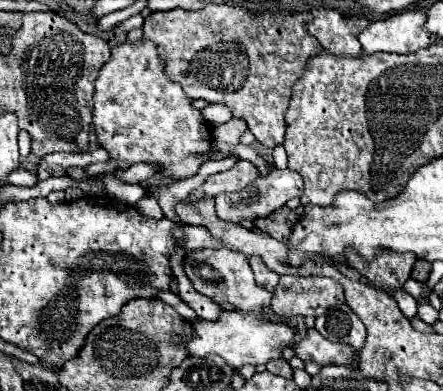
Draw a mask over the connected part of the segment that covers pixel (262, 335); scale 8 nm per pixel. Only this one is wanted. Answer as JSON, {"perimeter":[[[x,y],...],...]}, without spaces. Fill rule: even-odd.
{"perimeter":[[[222,311],[222,317],[214,323],[198,319],[192,327],[194,335],[190,339],[182,339],[188,355],[220,355],[234,369],[240,369],[242,365],[266,365],[272,359],[280,359],[284,347],[292,345],[296,333],[296,329],[286,323],[266,323],[266,319],[254,319],[252,315],[228,311]]]}

